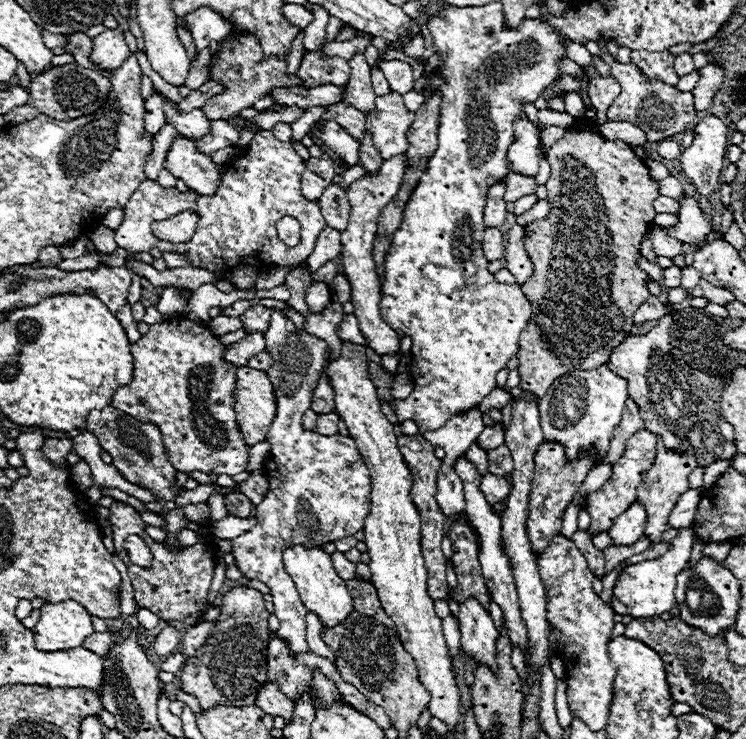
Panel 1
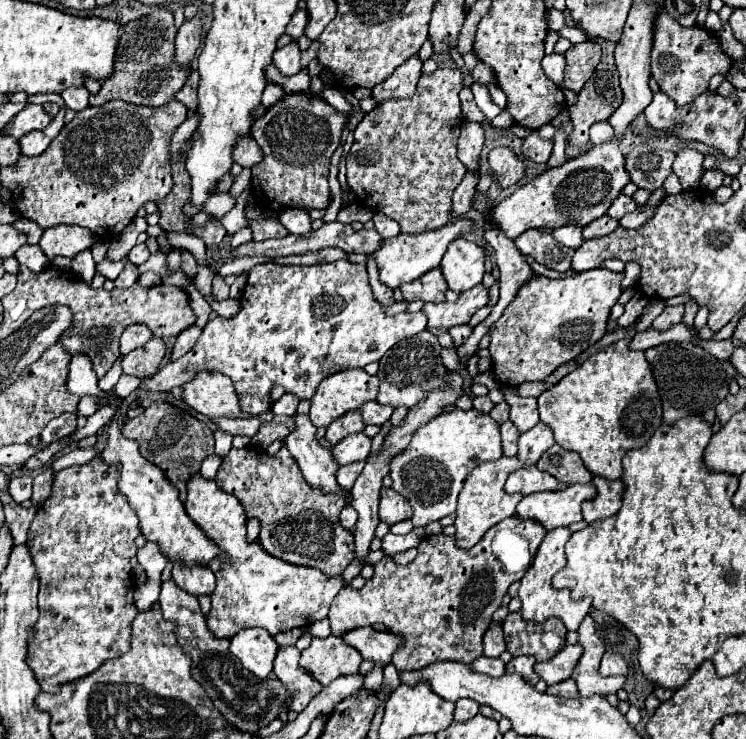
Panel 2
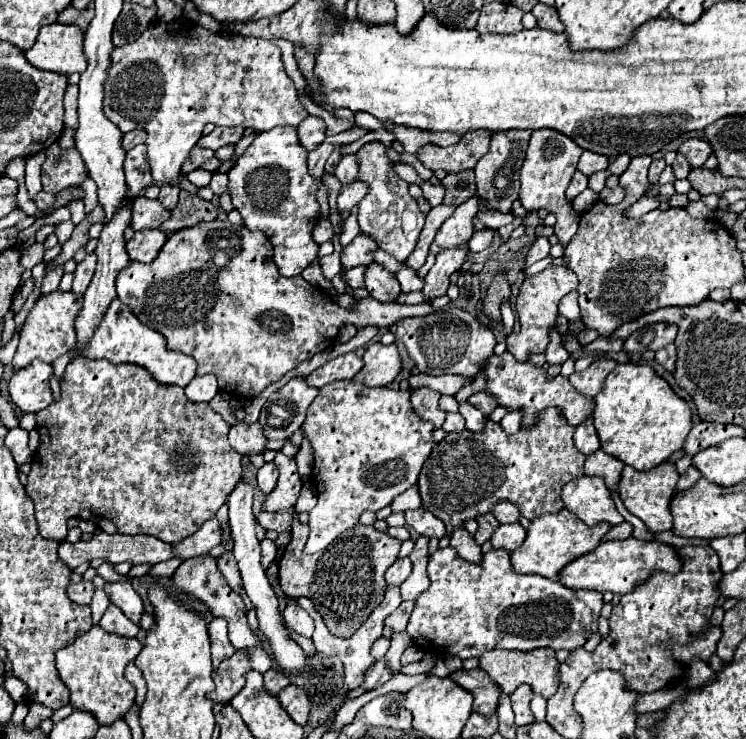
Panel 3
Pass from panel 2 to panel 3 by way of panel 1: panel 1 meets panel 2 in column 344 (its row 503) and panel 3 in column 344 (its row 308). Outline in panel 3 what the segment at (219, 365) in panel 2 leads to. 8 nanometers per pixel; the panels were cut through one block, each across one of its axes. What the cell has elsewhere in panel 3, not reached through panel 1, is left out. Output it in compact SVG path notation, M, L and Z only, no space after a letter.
M356 266L356 268L344 272L344 280L346 280L348 288L356 290L356 288L362 288L364 286L364 270L366 270L364 266Z

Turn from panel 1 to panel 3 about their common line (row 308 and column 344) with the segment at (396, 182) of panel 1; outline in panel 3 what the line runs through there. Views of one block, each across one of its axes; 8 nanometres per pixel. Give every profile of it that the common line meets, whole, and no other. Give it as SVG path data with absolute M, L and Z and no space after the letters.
M348 352L348 354L342 354L334 360L326 362L324 366L316 368L306 378L306 382L314 388L322 388L322 386L336 382L336 380L342 380L342 378L354 378L360 370L362 370L362 360L354 352Z

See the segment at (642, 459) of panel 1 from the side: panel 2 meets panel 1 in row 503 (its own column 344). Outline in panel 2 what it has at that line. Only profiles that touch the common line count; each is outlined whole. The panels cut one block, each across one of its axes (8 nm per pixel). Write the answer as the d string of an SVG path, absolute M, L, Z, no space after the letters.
M510 516L502 520L490 532L486 532L484 538L470 550L458 548L454 536L446 536L446 534L428 536L420 542L418 556L410 564L396 566L394 560L386 556L380 562L376 562L374 566L376 572L362 590L354 590L352 586L344 586L340 590L340 594L334 598L330 612L328 612L332 634L344 636L346 632L354 628L382 622L392 634L406 636L406 644L395 652L391 662L402 672L420 670L428 664L444 662L444 660L470 664L474 658L482 654L482 636L492 622L492 614L500 608L500 602L508 586L526 574L544 536L546 536L546 530L544 526L540 526L540 522L520 520L518 516Z

